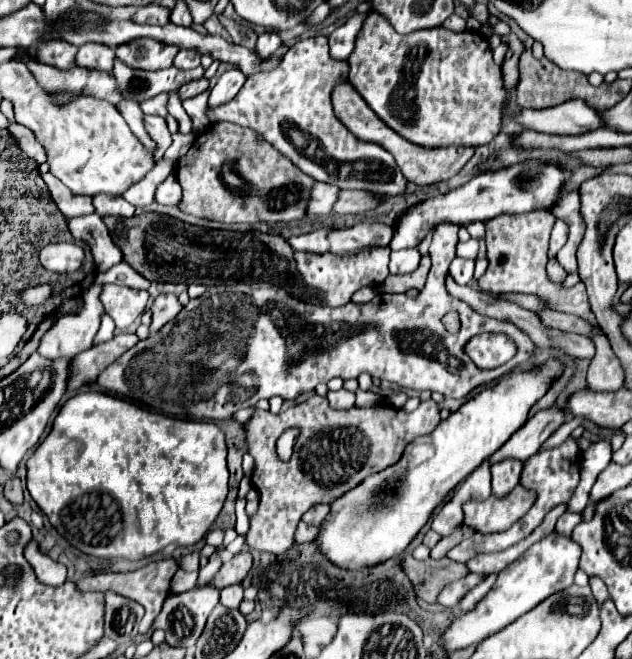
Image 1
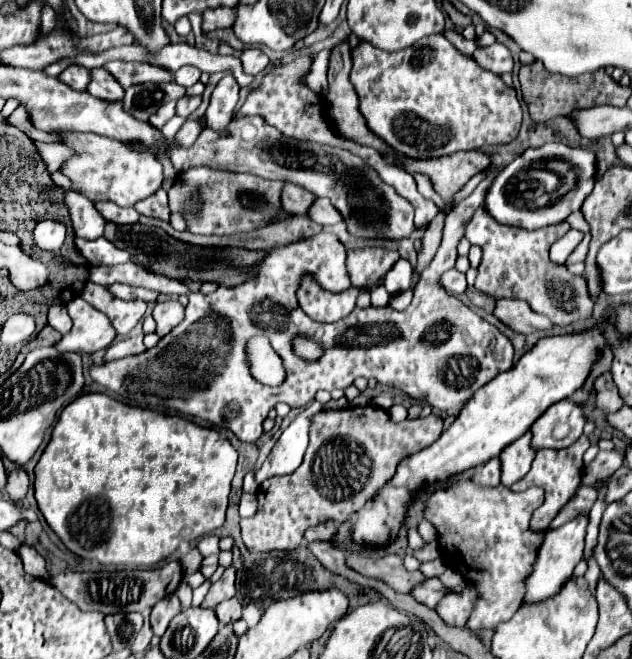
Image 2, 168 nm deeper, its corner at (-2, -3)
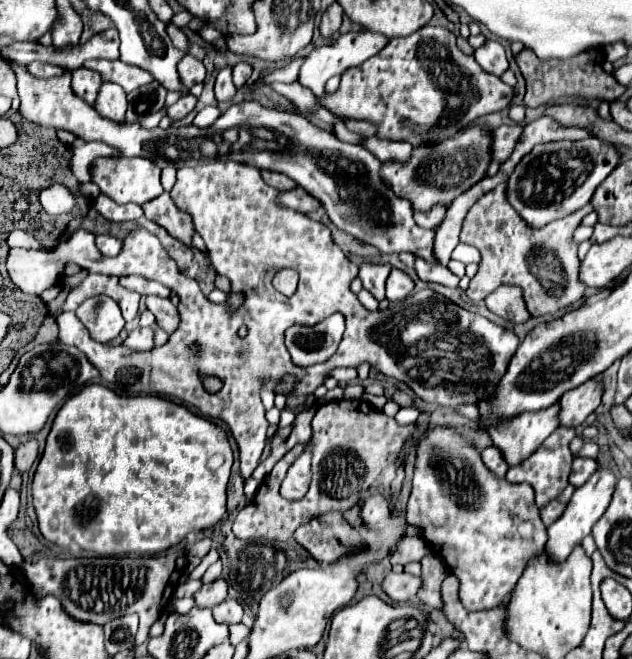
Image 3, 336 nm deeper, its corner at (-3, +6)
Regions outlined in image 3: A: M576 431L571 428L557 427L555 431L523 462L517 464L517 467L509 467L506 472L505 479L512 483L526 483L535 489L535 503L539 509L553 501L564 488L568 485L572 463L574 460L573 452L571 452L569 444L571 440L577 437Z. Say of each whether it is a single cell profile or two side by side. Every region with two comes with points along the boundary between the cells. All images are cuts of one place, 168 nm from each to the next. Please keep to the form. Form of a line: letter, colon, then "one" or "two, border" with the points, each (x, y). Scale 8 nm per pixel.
A: one

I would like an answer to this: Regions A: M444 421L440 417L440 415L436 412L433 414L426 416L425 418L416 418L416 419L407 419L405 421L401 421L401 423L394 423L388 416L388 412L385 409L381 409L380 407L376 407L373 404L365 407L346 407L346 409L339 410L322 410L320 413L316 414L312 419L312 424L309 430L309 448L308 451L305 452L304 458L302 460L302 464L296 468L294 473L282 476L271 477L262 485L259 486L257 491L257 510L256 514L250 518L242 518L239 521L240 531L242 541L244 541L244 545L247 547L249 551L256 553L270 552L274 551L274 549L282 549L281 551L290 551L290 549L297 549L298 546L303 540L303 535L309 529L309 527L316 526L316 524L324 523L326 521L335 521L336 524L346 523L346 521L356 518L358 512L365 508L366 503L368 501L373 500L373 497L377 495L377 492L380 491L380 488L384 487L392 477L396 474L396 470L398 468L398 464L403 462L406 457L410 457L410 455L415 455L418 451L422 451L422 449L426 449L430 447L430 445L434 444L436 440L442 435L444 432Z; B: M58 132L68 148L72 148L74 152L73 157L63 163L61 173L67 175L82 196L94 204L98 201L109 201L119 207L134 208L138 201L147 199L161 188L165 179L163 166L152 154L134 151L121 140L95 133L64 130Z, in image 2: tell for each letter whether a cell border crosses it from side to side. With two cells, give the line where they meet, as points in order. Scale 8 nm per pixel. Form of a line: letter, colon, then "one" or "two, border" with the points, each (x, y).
A: one
B: one

